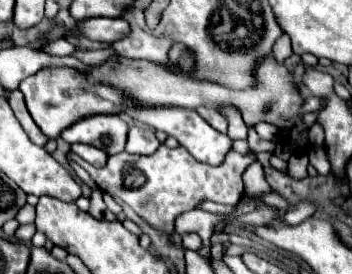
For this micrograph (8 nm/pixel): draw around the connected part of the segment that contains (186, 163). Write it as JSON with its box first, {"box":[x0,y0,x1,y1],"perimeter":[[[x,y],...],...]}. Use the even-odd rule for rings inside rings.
{"box":[66,145,256,233],"perimeter":[[[162,145],[154,155],[148,155],[148,157],[130,155],[126,151],[120,155],[112,155],[106,167],[102,169],[92,167],[90,163],[84,163],[84,159],[80,159],[72,151],[66,157],[68,161],[84,167],[104,193],[116,199],[122,199],[160,233],[172,233],[174,217],[184,211],[194,209],[198,201],[202,199],[212,199],[224,205],[236,205],[244,197],[242,173],[246,171],[250,163],[256,161],[256,155],[252,151],[242,155],[230,149],[224,163],[220,163],[218,167],[212,167],[212,165],[202,165],[200,161],[196,161],[184,147],[168,149],[166,145]]]}

